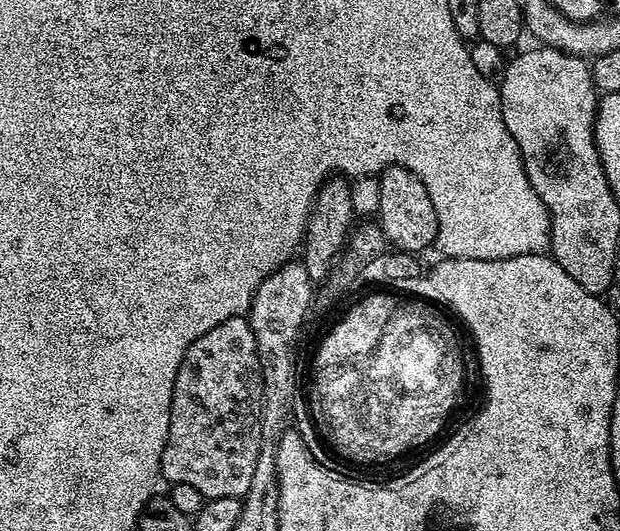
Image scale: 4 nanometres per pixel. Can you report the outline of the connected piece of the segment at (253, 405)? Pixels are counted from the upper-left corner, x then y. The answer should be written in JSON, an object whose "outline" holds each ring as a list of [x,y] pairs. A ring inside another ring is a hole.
{"outline":[[[244,316],[223,319],[223,323],[219,323],[219,327],[211,327],[207,335],[199,335],[199,339],[185,349],[179,363],[169,408],[167,443],[161,456],[162,478],[169,485],[188,483],[206,499],[223,496],[244,498],[251,487],[261,450],[262,404],[263,375],[255,335]]]}

